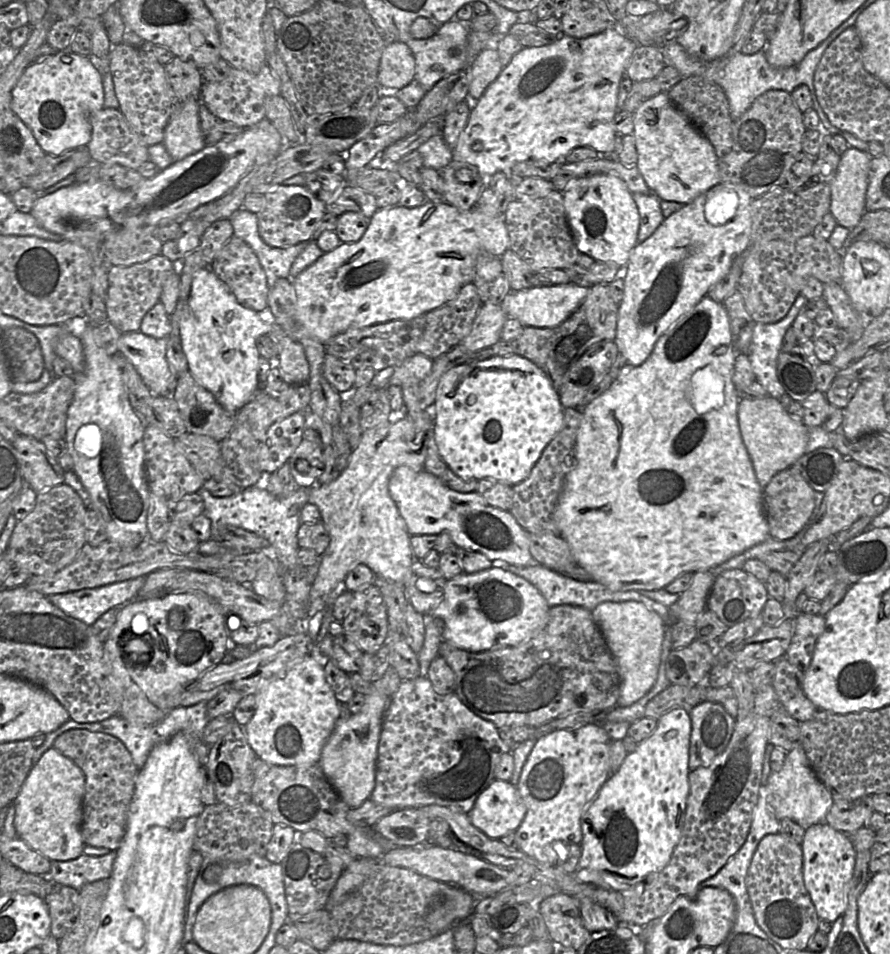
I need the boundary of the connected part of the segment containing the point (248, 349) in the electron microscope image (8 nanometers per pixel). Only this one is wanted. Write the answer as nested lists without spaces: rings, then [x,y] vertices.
[[[208,267],[197,270],[193,275],[191,292],[179,320],[179,329],[182,349],[188,361],[188,371],[199,385],[214,395],[219,404],[236,414],[260,389],[260,354],[257,339],[272,332],[272,326],[263,322],[258,312],[240,303],[227,285]]]

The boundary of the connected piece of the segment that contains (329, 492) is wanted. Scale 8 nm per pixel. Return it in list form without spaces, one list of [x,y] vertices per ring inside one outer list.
[[[417,414],[414,420],[405,416],[394,422],[381,423],[362,433],[358,446],[352,450],[347,466],[336,479],[323,485],[314,483],[307,487],[310,489],[309,502],[318,507],[321,521],[330,536],[329,546],[319,556],[319,568],[310,586],[306,602],[307,617],[311,618],[317,611],[330,603],[333,604],[337,596],[345,590],[342,581],[358,564],[367,565],[375,575],[403,582],[405,587],[405,576],[414,562],[415,555],[411,546],[411,535],[389,494],[388,483],[391,474],[399,466],[408,466],[414,470],[423,469],[431,436],[433,436],[433,414],[432,418],[429,414]]]

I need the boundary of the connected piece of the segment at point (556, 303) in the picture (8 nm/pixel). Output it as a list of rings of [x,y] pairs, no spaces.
[[[573,283],[530,287],[520,291],[511,291],[500,305],[508,317],[519,320],[523,326],[555,327],[565,321],[580,306],[588,291],[589,287],[581,287]]]

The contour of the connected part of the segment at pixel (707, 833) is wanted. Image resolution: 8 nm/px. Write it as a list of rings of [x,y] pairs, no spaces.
[[[773,685],[762,687],[755,693],[752,711],[745,718],[736,719],[733,734],[725,750],[709,765],[690,771],[685,823],[668,864],[661,871],[648,874],[643,880],[624,890],[615,891],[600,887],[586,890],[589,899],[609,909],[620,923],[630,927],[642,927],[661,918],[677,897],[694,897],[697,894],[700,884],[714,876],[741,848],[748,836],[759,796],[764,753],[770,741],[771,717],[779,706],[780,701]]]

